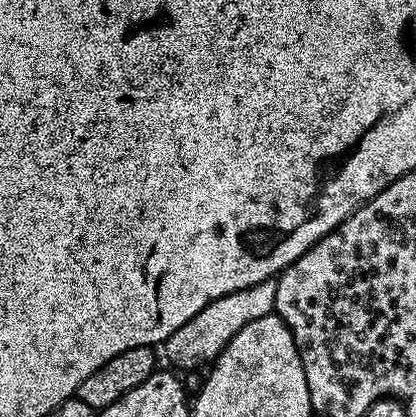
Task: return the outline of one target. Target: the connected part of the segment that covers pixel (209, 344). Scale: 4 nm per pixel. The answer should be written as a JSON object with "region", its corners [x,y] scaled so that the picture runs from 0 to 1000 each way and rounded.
{"region":[[[642,669],[620,683],[601,683],[601,693],[577,693],[553,703],[543,712],[524,712],[486,751],[457,760],[438,789],[428,789],[389,827],[389,842],[404,849],[404,861],[416,871],[411,878],[445,880],[462,890],[469,880],[507,875],[519,859],[543,837],[553,808],[582,789],[582,779],[601,779],[601,770],[620,770],[620,760],[639,760],[656,753],[663,741],[663,669]]]}

